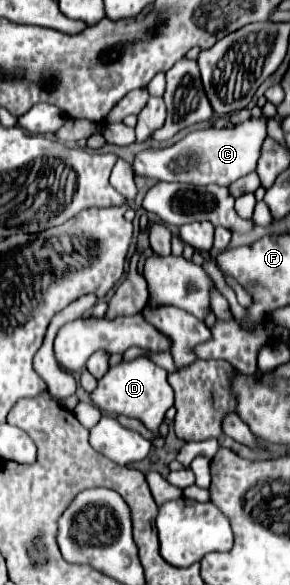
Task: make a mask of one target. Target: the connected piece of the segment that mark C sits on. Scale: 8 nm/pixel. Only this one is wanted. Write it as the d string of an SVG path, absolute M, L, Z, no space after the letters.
M267 117L247 119L237 127L197 129L165 149L147 149L135 155L135 173L155 181L175 181L189 185L231 185L255 171L263 141L267 139Z

